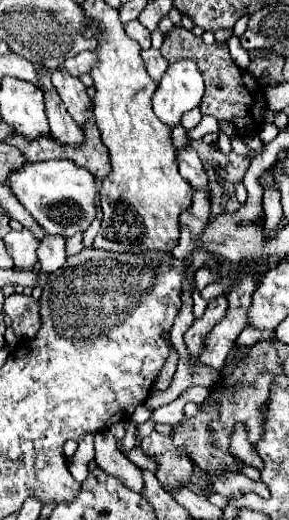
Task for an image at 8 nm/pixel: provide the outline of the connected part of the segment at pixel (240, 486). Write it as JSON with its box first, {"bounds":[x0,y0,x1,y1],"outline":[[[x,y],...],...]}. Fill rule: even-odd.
{"bounds":[208,474,270,500],"outline":[[[226,474],[222,478],[214,478],[212,484],[208,486],[208,490],[224,494],[228,498],[240,498],[248,492],[254,492],[264,500],[270,498],[270,490],[264,482],[254,482],[254,480],[246,478],[244,474]]]}

